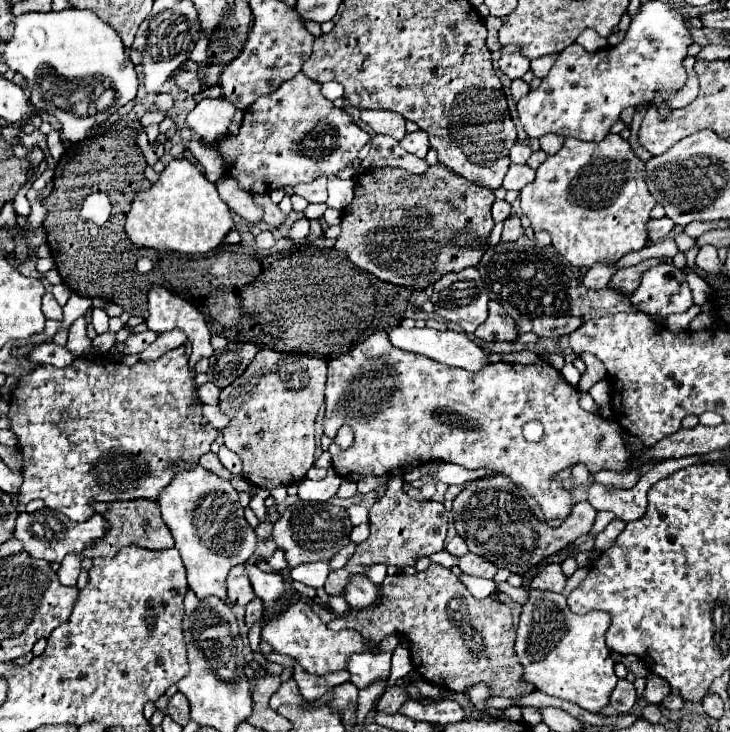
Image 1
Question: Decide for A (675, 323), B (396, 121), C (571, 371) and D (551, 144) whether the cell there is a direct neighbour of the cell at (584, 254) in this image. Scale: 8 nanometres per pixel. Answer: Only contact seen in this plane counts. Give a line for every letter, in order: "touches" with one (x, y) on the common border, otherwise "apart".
A: apart
B: apart
C: apart
D: touches (558, 151)

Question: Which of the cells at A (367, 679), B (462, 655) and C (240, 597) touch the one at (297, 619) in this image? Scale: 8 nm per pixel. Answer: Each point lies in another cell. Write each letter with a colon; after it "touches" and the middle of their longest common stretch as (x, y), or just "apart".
A: touches (362, 653)
B: touches (352, 629)
C: apart

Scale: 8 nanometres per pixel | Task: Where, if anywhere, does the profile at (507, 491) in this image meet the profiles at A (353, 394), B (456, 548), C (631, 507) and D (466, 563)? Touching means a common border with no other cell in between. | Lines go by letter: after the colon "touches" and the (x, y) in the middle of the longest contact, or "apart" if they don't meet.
A: touches (512, 481)
B: touches (465, 542)
C: touches (591, 505)
D: touches (484, 558)

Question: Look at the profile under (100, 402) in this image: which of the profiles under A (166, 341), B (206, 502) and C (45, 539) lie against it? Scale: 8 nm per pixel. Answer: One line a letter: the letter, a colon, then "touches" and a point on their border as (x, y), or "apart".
A: touches (163, 355)
B: touches (175, 474)
C: touches (69, 517)

